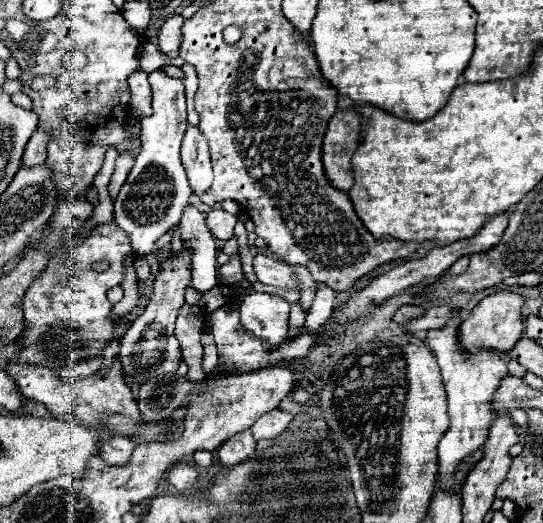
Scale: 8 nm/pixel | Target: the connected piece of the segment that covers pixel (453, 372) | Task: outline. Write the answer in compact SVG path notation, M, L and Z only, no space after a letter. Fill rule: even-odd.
M460 312L454 314L454 320L440 330L428 330L426 332L426 344L434 350L436 362L442 368L444 388L448 392L448 416L450 416L450 430L444 434L438 446L438 486L444 492L458 492L472 470L472 466L464 464L468 456L472 456L476 450L484 446L488 440L488 430L492 422L496 420L494 412L494 394L502 382L502 378L510 376L504 356L478 352L474 356L468 356L462 352L458 344L458 324L462 322Z

